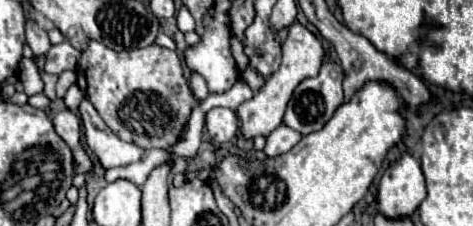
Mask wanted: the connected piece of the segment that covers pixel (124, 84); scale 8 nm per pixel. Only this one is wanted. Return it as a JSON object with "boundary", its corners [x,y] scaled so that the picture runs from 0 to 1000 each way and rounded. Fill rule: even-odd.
{"boundary":[[[207,181],[186,190],[186,208],[173,226],[173,252],[161,296],[161,376],[178,403],[178,420],[195,447],[211,518],[224,535],[224,553],[258,615],[271,633],[283,633],[300,659],[321,659],[338,650],[351,659],[381,615],[381,588],[393,562],[393,535],[402,518],[402,482],[414,456],[389,323],[381,261],[368,226],[334,199],[317,199],[304,217],[275,217],[275,226],[241,226]]]}

